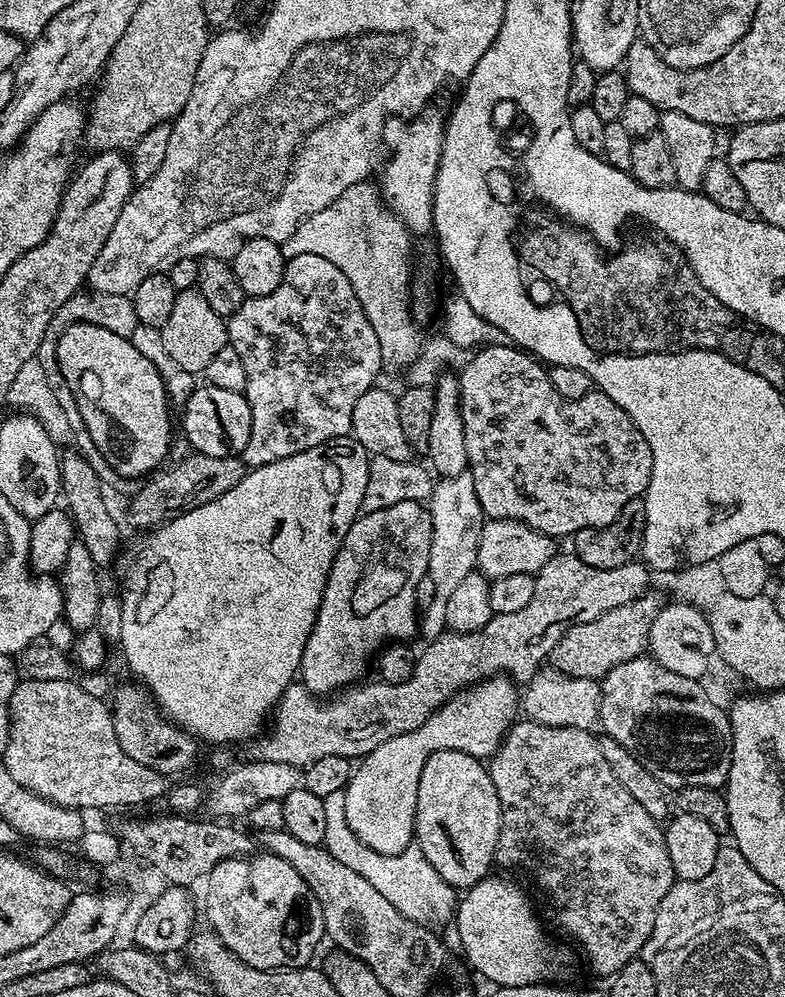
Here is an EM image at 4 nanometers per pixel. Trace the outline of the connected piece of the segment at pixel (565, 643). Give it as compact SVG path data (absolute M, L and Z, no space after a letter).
M645 594L634 602L626 602L626 606L614 606L614 610L606 610L606 614L598 614L598 618L590 622L570 626L570 630L562 634L558 646L554 646L550 657L551 667L562 676L599 682L607 672L614 670L614 666L622 666L622 662L645 655L649 647L651 624L662 607L662 600L659 599L659 595Z

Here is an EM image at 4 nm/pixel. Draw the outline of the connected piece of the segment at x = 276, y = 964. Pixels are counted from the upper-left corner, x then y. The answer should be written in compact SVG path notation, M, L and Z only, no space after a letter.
M269 854L237 856L214 866L206 877L208 883L208 920L216 936L234 955L250 966L279 970L302 968L313 963L316 947L325 939L322 906L303 881L303 877L278 856Z

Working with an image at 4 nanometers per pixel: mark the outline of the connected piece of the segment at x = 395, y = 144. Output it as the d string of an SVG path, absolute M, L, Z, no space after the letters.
M429 106L415 117L411 122L404 118L393 118L384 124L384 142L383 147L388 148L392 153L383 161L379 169L380 180L378 179L378 191L384 204L392 211L397 218L408 229L409 233L432 232L432 195L434 194L434 182L438 174L438 162L442 158L442 142L444 141L444 126L446 123L445 113L439 112L436 106Z

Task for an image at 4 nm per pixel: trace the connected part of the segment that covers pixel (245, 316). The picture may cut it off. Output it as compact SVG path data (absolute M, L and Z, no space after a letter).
M298 254L294 259L287 261L284 266L284 281L265 296L249 296L238 306L238 310L232 316L227 317L228 342L231 348L237 352L238 358L242 358L242 367L246 369L246 386L244 397L250 406L250 442L246 442L242 453L242 459L249 469L261 468L270 462L278 462L282 458L290 458L290 454L302 454L302 450L310 450L314 446L329 444L332 440L347 437L352 430L354 418L354 406L366 390L370 390L377 383L376 375L382 372L380 359L380 343L378 334L374 334L374 326L370 326L370 320L362 310L362 302L358 302L358 294L354 294L354 286L350 286L350 278L334 266L334 262L326 262L326 258L318 258L318 254Z

